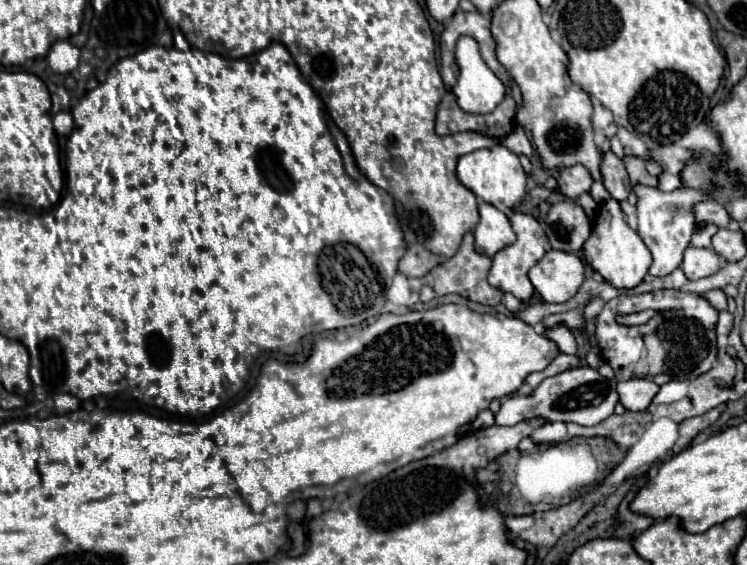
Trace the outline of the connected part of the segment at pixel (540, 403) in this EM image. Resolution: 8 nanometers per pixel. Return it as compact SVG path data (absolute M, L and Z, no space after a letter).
M583 364L579 368L567 370L553 378L545 378L537 388L529 394L515 394L501 402L501 410L495 416L495 424L499 426L515 426L523 420L543 418L545 422L575 422L581 426L595 426L607 416L613 414L619 396L615 392L617 380L603 378L595 368Z

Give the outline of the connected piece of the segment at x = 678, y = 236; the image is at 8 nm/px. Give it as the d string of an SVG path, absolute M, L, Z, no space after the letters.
M637 186L637 218L639 218L639 236L645 242L645 246L653 254L653 264L649 268L651 276L667 276L675 268L679 268L683 260L683 250L691 244L695 220L691 214L691 206L695 202L707 200L697 190L673 190L673 192L661 192L657 188L649 186Z

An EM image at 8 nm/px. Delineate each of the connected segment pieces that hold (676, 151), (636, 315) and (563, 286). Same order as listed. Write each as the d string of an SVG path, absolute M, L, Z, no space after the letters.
M657 146L657 148L651 148L649 154L669 174L679 174L685 162L693 156L691 150L677 148L677 146Z
M643 310L643 312L633 312L633 314L619 314L617 320L619 320L619 324L641 326L641 324L647 324L653 316L655 316L655 312L651 312L651 310Z
M549 250L531 270L529 280L545 302L567 302L583 282L585 266L577 254Z

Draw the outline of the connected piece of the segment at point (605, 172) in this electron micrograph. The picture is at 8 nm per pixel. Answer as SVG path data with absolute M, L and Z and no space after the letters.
M613 150L605 152L601 158L601 176L603 176L605 188L615 200L625 200L629 196L631 186L629 186L627 170L623 162L613 154Z

